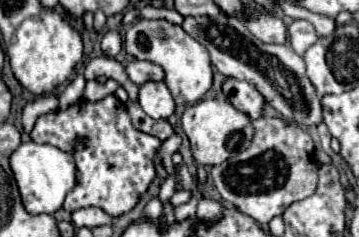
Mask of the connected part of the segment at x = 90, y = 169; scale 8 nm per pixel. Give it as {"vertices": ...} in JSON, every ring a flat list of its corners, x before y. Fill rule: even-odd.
{"vertices":[[107,96,99,102,81,100,77,104,71,104,67,110,39,116,31,132,33,142,51,144,63,152,73,150,73,142,77,136,89,138,89,150,75,152,77,184,67,194,63,208,67,212,73,212,77,208,97,206,109,216,121,216,129,212,155,178,153,156,161,146,161,140,135,130,125,104,121,104,115,96]]}

